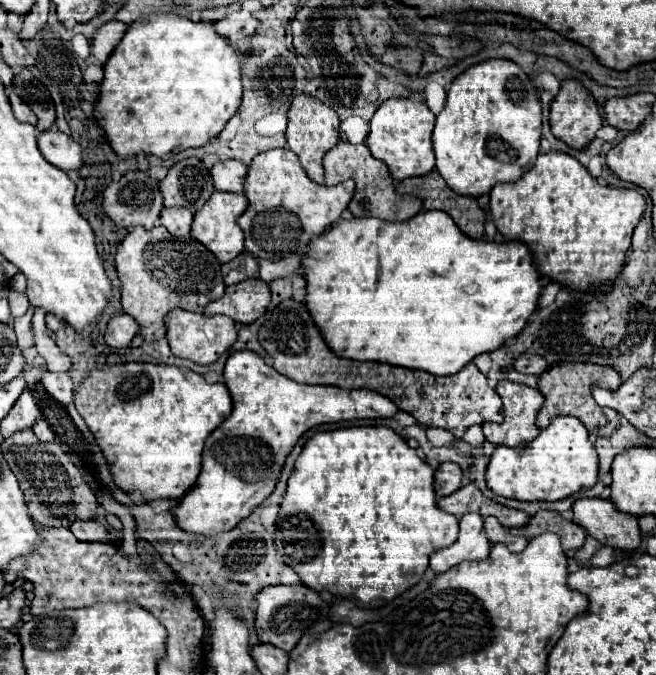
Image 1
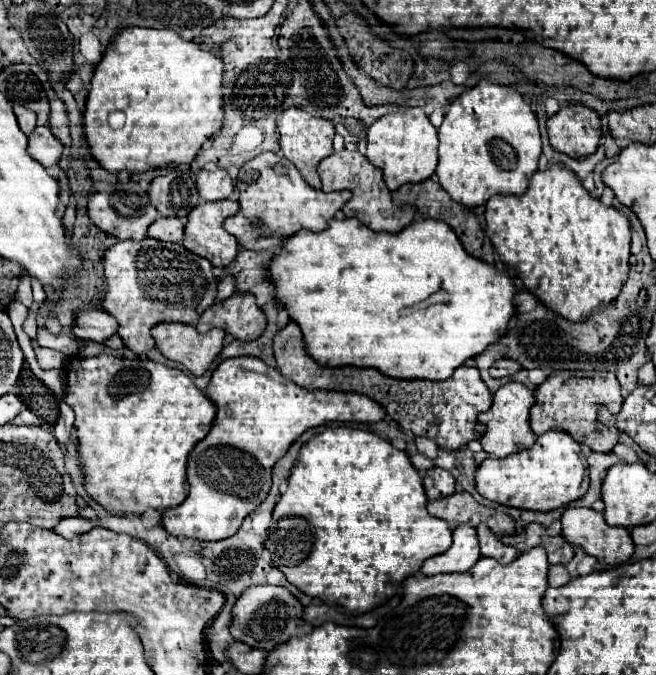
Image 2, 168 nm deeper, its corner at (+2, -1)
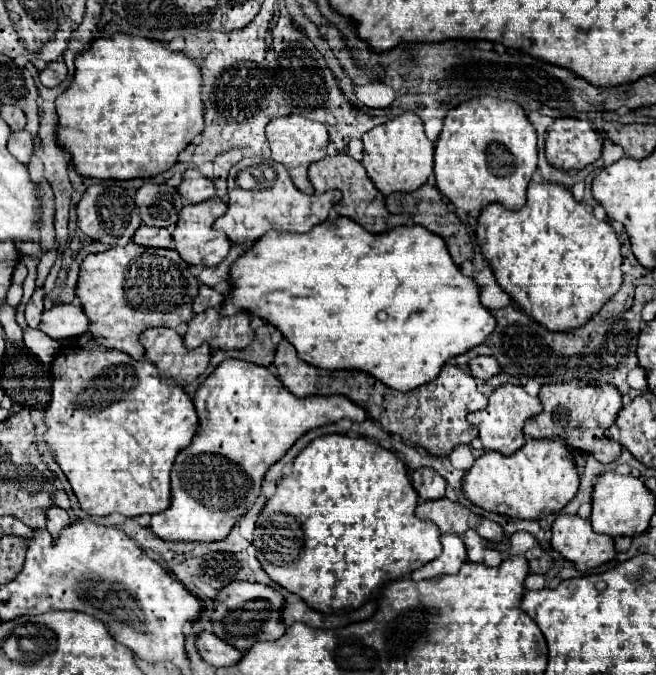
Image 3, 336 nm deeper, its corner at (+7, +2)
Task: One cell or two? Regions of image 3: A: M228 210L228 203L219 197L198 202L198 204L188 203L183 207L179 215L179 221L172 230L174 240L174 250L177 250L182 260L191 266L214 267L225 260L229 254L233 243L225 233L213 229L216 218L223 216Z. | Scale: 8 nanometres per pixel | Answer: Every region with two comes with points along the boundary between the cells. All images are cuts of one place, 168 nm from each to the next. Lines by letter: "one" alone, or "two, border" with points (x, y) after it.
A: one

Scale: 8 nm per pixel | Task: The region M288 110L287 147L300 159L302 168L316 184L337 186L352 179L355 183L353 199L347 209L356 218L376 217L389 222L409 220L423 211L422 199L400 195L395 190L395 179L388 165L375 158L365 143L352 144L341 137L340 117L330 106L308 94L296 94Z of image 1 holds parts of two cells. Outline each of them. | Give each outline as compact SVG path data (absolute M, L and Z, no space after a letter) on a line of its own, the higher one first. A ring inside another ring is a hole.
M296 94L288 110L287 147L300 159L302 168L316 184L325 184L324 155L341 140L340 117L330 106L308 94Z
M341 138L336 146L326 152L323 165L326 186L337 186L349 179L355 183L353 199L348 203L347 209L356 218L376 217L389 222L402 222L424 210L422 199L413 195L400 195L396 192L395 179L388 165L379 158L375 158L365 143L352 144Z

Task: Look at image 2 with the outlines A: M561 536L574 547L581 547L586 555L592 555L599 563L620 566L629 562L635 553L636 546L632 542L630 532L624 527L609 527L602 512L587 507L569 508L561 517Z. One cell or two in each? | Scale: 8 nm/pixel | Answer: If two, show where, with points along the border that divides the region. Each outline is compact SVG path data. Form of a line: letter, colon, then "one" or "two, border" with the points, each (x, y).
A: one

